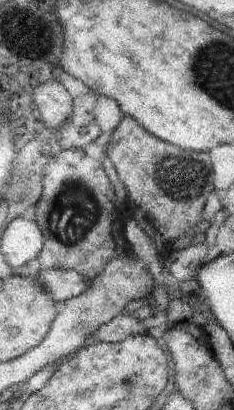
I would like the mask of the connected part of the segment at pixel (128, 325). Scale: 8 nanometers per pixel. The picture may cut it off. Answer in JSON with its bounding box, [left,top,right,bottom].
[89,314,147,343]

